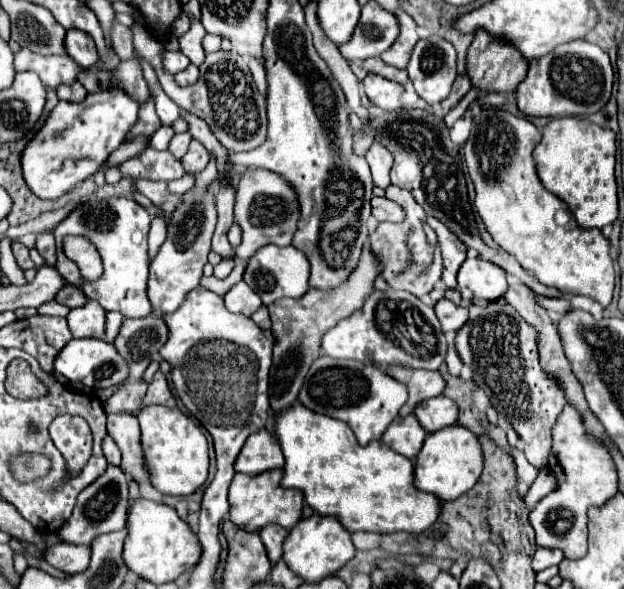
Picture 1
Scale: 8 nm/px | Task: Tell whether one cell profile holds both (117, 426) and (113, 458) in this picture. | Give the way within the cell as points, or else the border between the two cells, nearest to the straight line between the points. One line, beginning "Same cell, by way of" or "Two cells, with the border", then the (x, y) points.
Two cells, with the border (107, 435), (110, 435), (114, 439), (114, 442), (118, 445), (118, 448), (120, 449), (120, 467)

